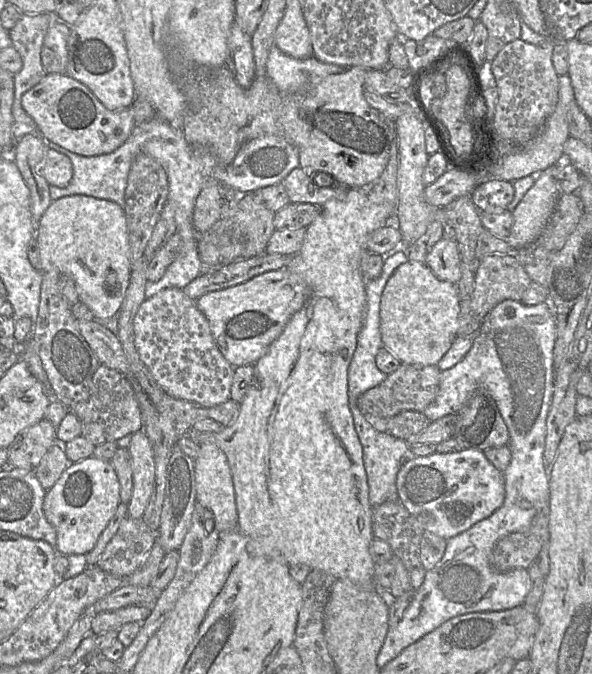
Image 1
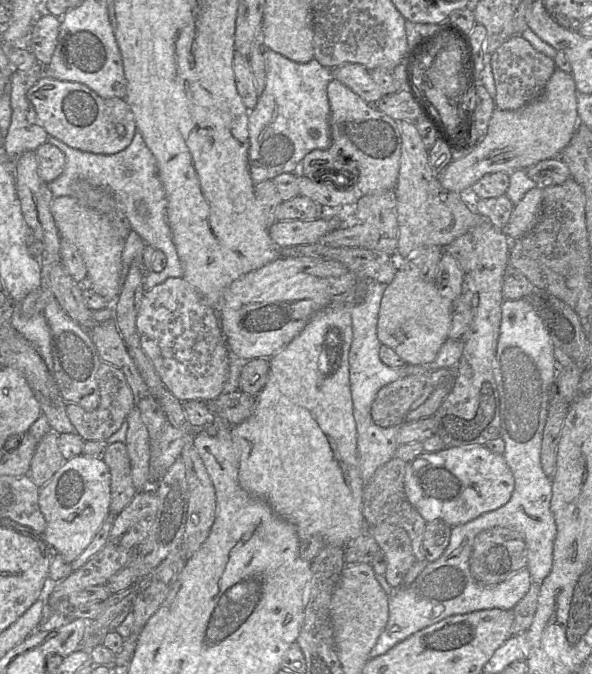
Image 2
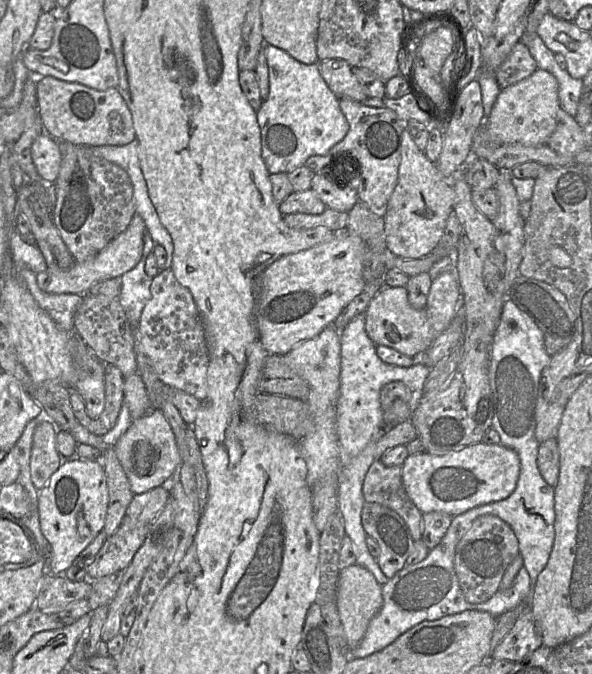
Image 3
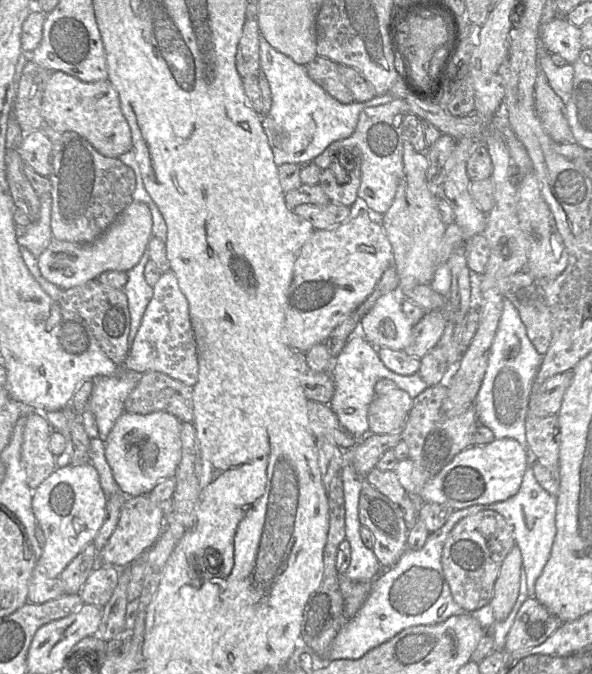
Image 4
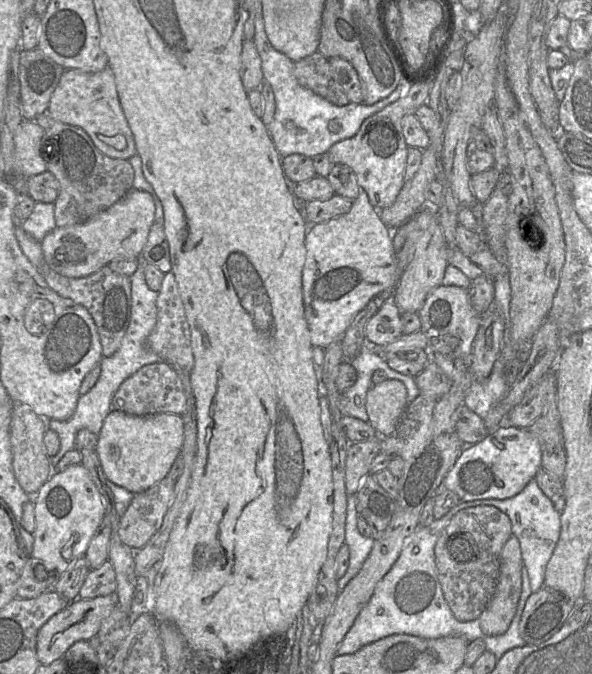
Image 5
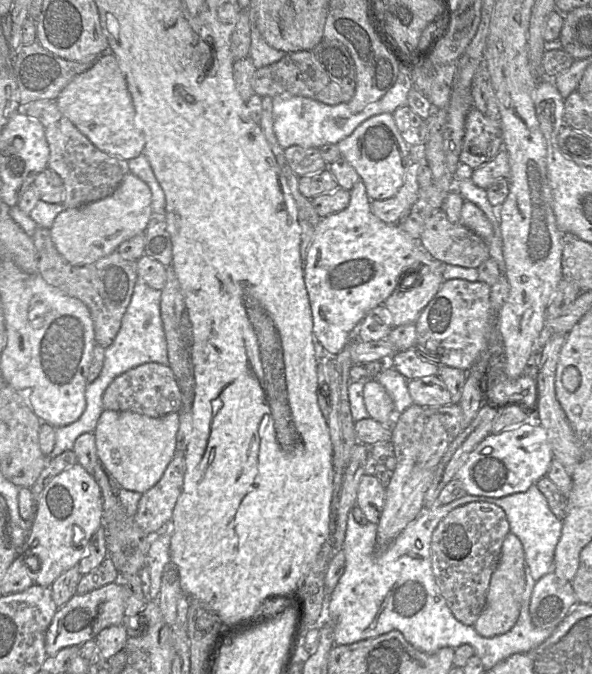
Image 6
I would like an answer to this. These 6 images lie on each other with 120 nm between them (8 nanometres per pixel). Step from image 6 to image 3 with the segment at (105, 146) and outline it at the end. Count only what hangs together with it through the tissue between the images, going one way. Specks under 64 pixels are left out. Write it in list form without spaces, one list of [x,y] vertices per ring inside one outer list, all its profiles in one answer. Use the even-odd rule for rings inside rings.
[[[52,76],[37,77],[38,111],[45,132],[56,141],[82,146],[123,146],[135,138],[132,116],[117,88],[95,90]]]

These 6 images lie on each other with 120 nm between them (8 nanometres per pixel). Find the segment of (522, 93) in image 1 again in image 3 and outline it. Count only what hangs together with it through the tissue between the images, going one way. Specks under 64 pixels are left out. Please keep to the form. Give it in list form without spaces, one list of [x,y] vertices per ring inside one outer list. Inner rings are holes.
[[[518,42],[503,63],[496,69],[494,75],[499,88],[502,90],[529,77],[537,69],[537,63],[528,46],[523,42]]]

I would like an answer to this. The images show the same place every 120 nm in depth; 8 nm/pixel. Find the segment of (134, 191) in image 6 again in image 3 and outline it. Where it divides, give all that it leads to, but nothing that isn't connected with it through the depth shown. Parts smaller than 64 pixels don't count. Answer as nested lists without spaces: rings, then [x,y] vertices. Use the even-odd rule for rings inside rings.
[[[134,213],[128,227],[92,258],[83,262],[75,261],[66,270],[47,268],[45,271],[38,273],[37,284],[39,288],[49,294],[85,295],[94,283],[116,277],[120,278],[122,274],[131,270],[139,262],[145,232],[144,221],[137,213]]]

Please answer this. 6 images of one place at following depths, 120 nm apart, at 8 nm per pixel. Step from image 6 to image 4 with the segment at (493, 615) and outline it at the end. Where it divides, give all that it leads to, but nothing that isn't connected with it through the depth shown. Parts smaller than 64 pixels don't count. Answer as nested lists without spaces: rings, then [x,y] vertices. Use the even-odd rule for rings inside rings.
[[[514,545],[502,563],[490,602],[496,621],[505,620],[515,605],[519,595],[521,569],[521,551]]]

